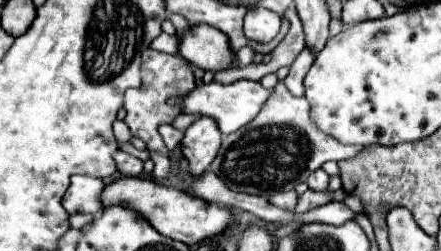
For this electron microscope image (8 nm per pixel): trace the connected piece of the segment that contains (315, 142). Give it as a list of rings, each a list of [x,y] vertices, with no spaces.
[[[279,81],[275,89],[279,89],[279,95],[271,95],[251,123],[231,135],[223,135],[219,155],[209,165],[231,191],[261,197],[269,197],[275,191],[291,191],[325,161],[351,159],[363,149],[343,145],[331,135],[321,133],[309,117],[307,99],[291,95],[283,81]]]

